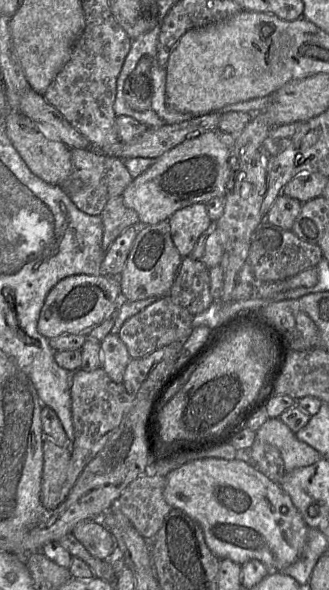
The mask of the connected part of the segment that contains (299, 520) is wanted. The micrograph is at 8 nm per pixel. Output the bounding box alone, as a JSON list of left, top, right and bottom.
[163,458,309,573]

